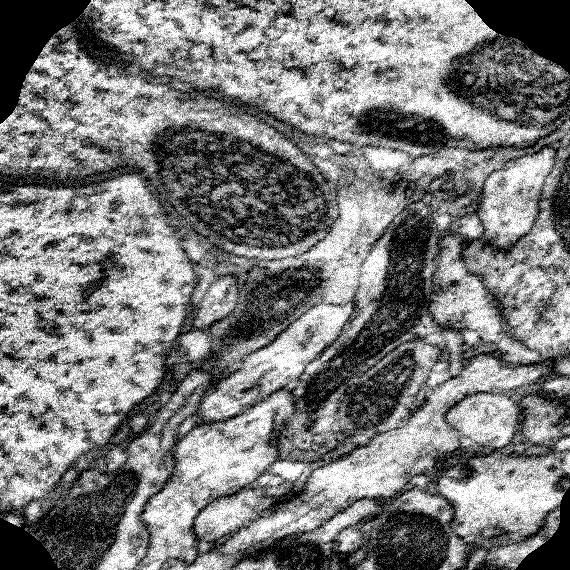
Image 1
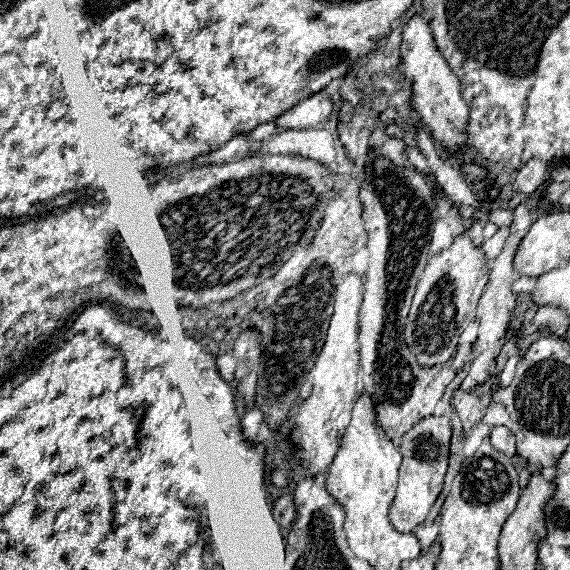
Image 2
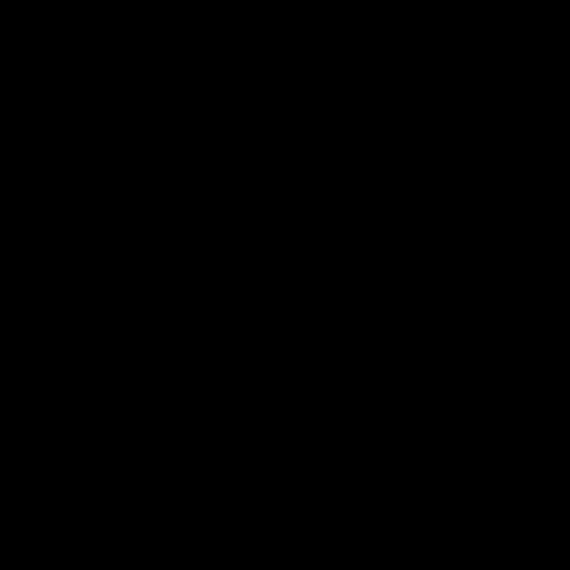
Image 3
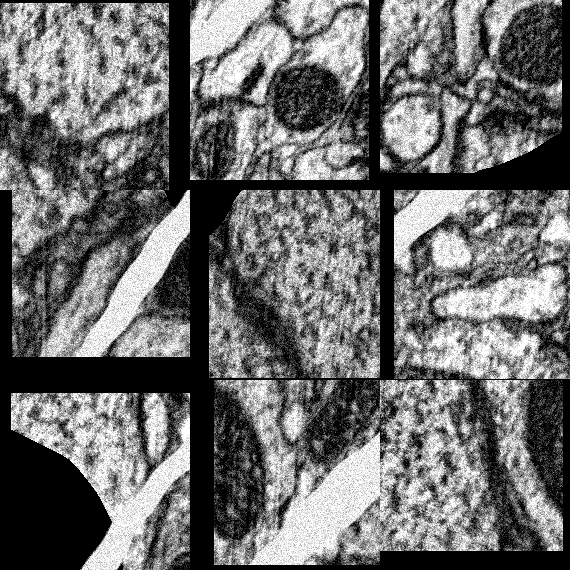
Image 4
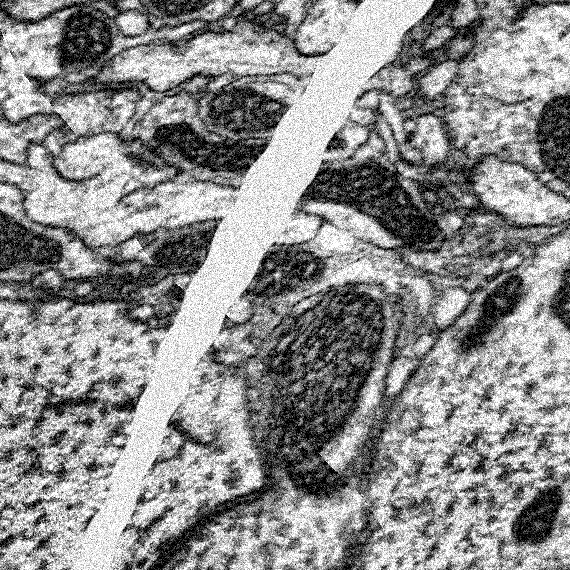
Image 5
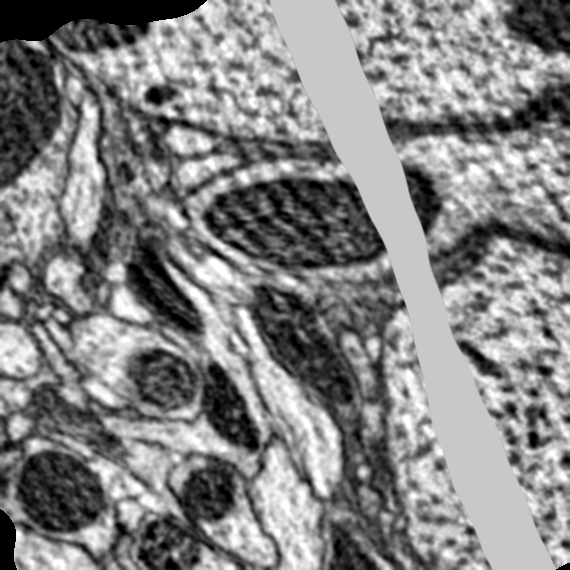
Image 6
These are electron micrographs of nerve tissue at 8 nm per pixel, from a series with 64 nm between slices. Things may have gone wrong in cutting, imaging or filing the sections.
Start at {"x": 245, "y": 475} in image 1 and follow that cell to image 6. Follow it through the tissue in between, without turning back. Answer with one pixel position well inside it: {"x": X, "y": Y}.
{"x": 286, "y": 509}

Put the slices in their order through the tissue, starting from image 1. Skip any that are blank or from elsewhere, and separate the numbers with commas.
1, 5, 2, 6, 4

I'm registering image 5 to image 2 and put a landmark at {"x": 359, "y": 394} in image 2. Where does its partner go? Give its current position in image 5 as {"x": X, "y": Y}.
{"x": 156, "y": 182}

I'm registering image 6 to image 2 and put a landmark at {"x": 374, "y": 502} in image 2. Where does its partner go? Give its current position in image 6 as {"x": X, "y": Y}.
{"x": 281, "y": 528}

